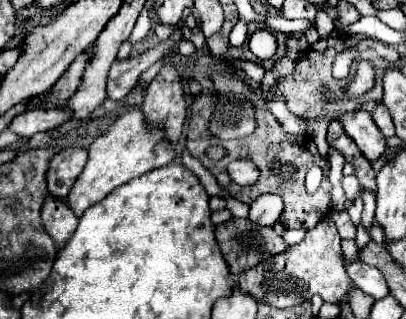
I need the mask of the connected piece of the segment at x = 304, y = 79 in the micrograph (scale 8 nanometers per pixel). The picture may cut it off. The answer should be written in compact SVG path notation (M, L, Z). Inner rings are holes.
M332 35L326 39L319 39L316 43L304 53L302 61L298 63L298 67L288 77L284 77L280 83L278 83L278 91L286 97L286 105L288 109L302 117L302 119L310 119L310 117L332 117L337 119L342 114L357 109L362 104L369 102L370 100L381 101L383 96L383 74L385 68L379 68L376 70L376 83L374 89L368 93L354 99L348 99L344 95L344 87L350 83L352 77L356 74L358 64L354 63L350 70L350 76L345 80L337 80L333 78L331 68L335 57L346 49L350 48L350 36L344 35ZM325 87L333 94L333 100L331 102L325 102L325 97L320 92L320 89Z

